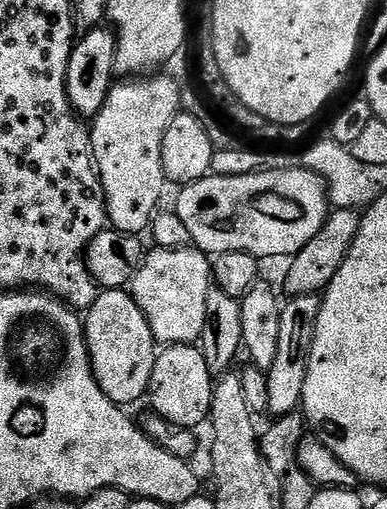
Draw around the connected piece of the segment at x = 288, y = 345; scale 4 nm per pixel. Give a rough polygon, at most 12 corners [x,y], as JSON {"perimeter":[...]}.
{"perimeter":[[321,298],[281,307],[268,413],[294,413],[307,384]]}

